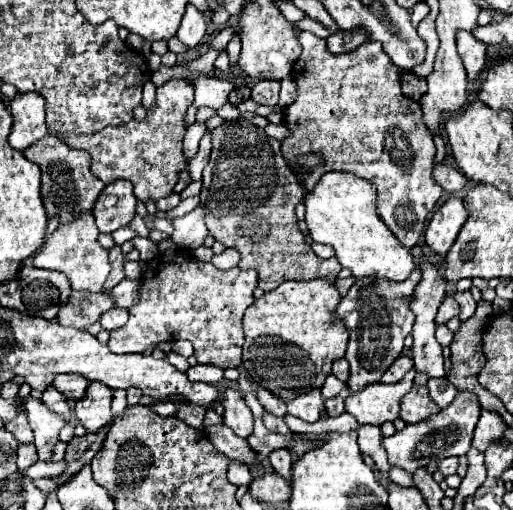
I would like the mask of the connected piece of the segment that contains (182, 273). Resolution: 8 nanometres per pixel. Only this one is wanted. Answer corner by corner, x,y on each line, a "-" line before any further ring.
184,251
174,255
156,255
150,263
146,263
146,271
142,277
140,299
134,307
130,307
130,319
124,327
114,329
110,333
108,349
114,353
142,353
148,345
156,345
160,341
188,339
194,345
194,357
200,365
214,365
220,369
238,367
242,363
242,315
254,303
254,287
256,287
256,271
242,271
238,267
222,271
212,263
202,263
194,257
188,257

